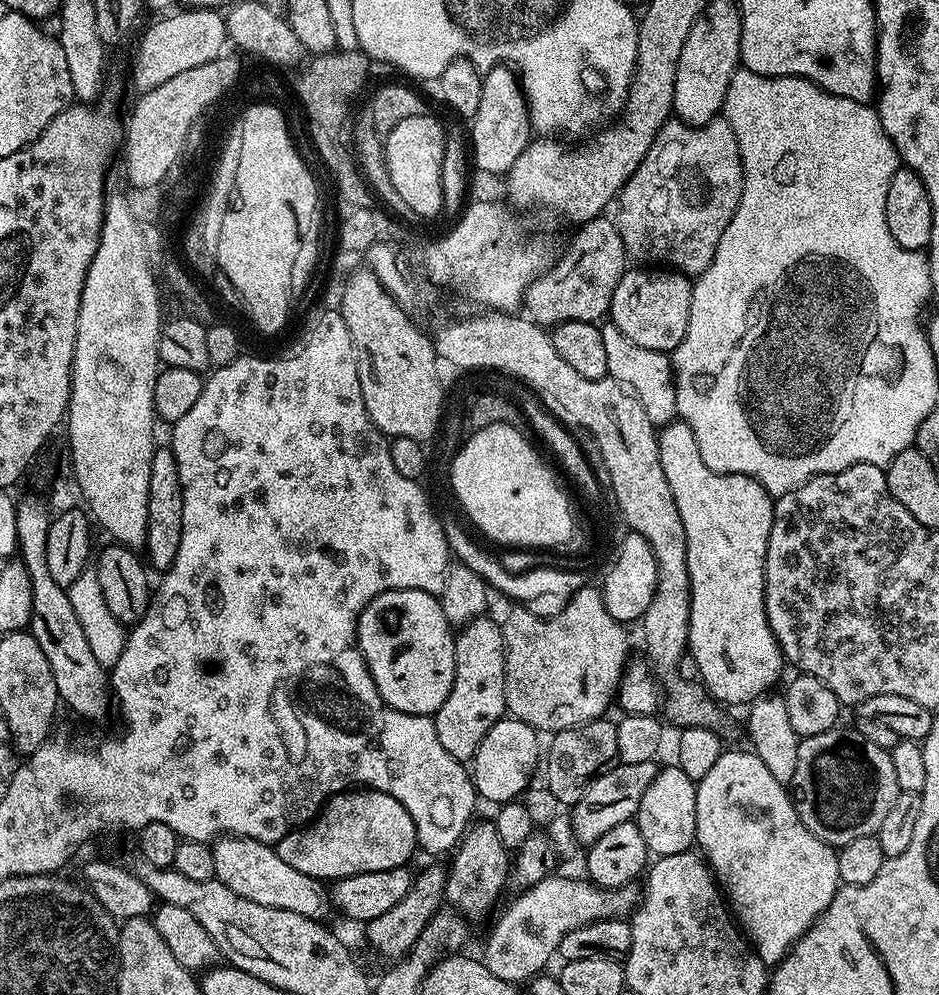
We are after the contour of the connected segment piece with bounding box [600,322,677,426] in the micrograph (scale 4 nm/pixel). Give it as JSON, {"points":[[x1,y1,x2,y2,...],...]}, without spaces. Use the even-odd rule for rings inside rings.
{"points":[[610,322,600,328,602,342,606,349,606,366,608,376,618,383,623,384,638,402,642,404,643,410,655,426,663,426,677,419,676,414,676,374,672,366,669,353,658,350,646,350,646,346,638,346,638,342,630,342]]}

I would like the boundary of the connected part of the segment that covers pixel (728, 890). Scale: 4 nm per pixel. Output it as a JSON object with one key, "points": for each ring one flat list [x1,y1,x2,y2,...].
{"points":[[721,762,710,769,706,778,698,781,696,844,712,869,723,895,730,901,739,927,750,937,756,955,765,966,775,966,787,956,796,941,804,937,804,931,828,909,841,882,837,849,810,834,810,830,806,830,798,818,789,789,780,784,778,778,766,770,766,766,759,762,751,763]]}

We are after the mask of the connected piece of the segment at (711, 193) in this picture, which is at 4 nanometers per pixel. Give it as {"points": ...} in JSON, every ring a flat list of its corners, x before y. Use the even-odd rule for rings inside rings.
{"points":[[670,118,660,127,660,133,638,170,621,188,615,205,614,221,627,255,636,262,667,266,689,278,699,277,710,266,718,242,730,218,734,218,743,185,744,167,740,161,738,138,734,138,734,130,730,130,727,120,717,118,700,128,691,128,689,124]]}

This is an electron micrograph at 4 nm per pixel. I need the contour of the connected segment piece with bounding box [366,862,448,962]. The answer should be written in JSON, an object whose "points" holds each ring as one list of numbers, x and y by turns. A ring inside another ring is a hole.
{"points":[[432,862,429,868,424,868,420,874,418,872,415,875,406,898,402,898,398,906,386,910,386,914,381,914,378,918,367,921,368,944,382,959,388,960,384,962,395,962,408,955,414,942,418,942,422,930,426,930,426,922,430,922,430,918,434,918,434,914,441,911,445,903,444,891,447,881,448,868,440,865,440,862]]}

